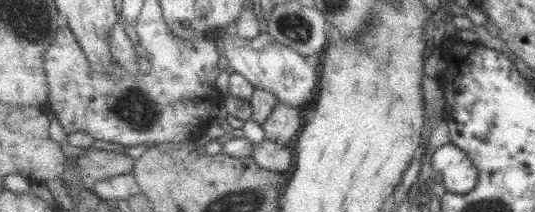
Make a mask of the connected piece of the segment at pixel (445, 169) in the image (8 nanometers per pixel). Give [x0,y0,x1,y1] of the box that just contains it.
[430,143,478,194]

